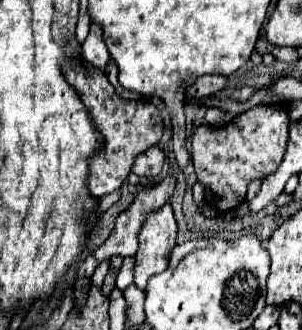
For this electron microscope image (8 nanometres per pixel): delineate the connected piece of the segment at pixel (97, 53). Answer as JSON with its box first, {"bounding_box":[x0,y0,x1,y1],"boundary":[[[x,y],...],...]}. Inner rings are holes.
{"bounding_box":[82,22,110,72],"boundary":[[[94,22],[90,26],[88,38],[82,44],[82,56],[84,56],[86,62],[90,62],[92,66],[96,66],[102,72],[106,72],[106,66],[110,62],[110,54],[106,50],[106,44],[104,44],[104,38],[102,38],[102,30]]]}

